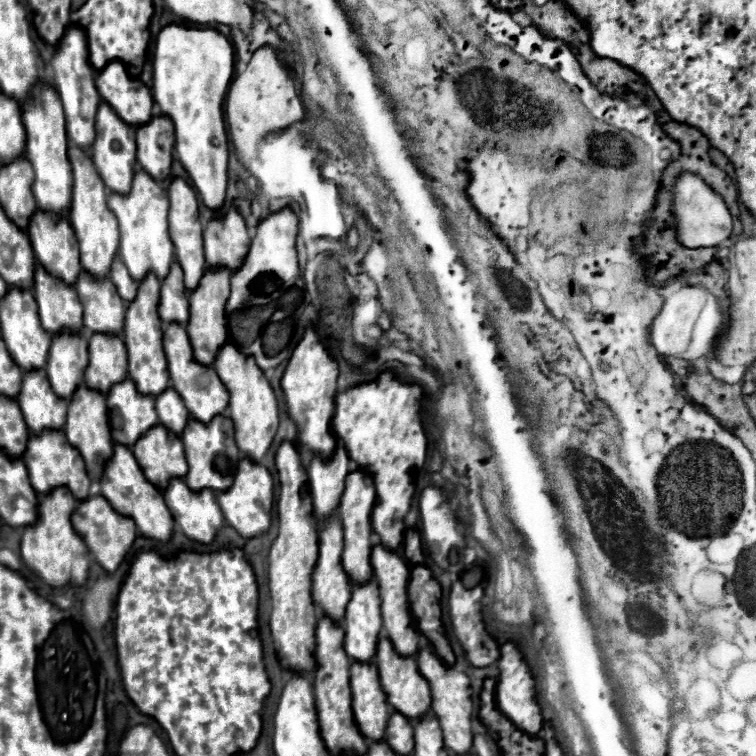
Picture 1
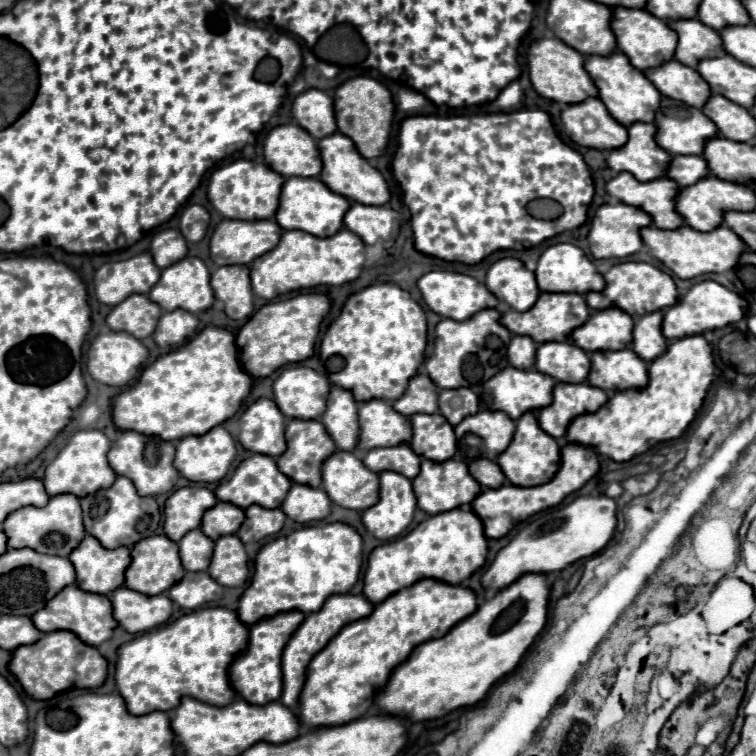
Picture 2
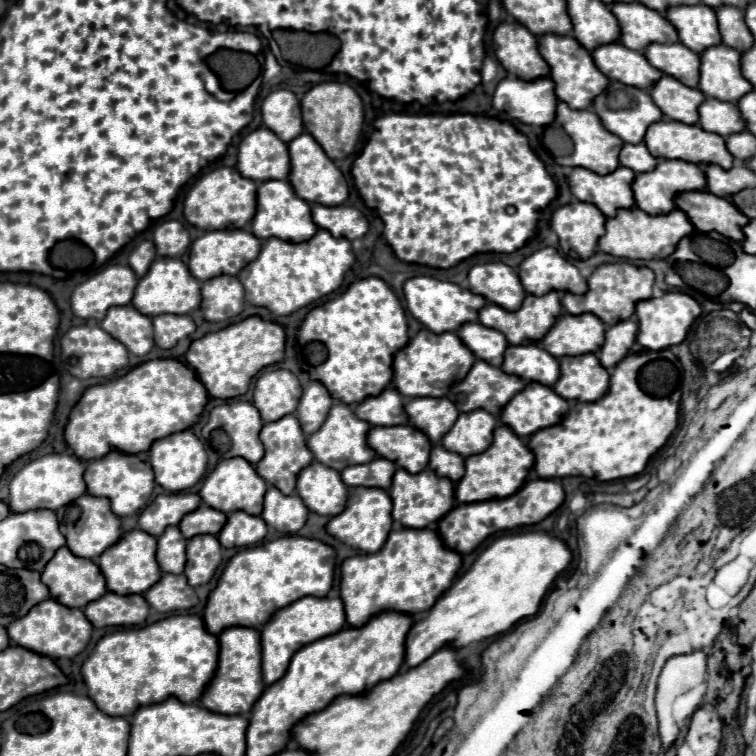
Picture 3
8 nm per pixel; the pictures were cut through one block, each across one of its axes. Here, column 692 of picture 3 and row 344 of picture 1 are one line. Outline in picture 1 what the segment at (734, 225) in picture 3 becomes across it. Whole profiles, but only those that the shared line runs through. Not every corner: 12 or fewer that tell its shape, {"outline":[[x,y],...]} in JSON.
{"outline":[[206,270],[188,294],[196,362],[214,366],[228,340],[230,272]]}

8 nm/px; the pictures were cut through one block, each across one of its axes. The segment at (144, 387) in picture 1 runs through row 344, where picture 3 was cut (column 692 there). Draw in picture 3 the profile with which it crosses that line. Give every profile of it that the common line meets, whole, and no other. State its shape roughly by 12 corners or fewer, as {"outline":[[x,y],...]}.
{"outline":[[654,122],[644,138],[656,158],[730,170],[726,140],[700,126]]}

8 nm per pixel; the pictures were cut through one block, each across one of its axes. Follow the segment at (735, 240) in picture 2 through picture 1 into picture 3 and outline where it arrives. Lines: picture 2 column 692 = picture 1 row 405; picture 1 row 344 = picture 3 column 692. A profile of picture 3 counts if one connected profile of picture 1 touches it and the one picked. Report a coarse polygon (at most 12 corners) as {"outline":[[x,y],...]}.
{"outline":[[618,210],[598,250],[666,260],[694,232],[682,210]]}

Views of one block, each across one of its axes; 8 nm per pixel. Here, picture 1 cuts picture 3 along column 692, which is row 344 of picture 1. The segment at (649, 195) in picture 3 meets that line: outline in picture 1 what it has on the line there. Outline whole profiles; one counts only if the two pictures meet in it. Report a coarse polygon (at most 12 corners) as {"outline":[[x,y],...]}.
{"outline":[[184,326],[164,330],[172,388],[190,418],[228,408],[214,368],[196,364]]}

